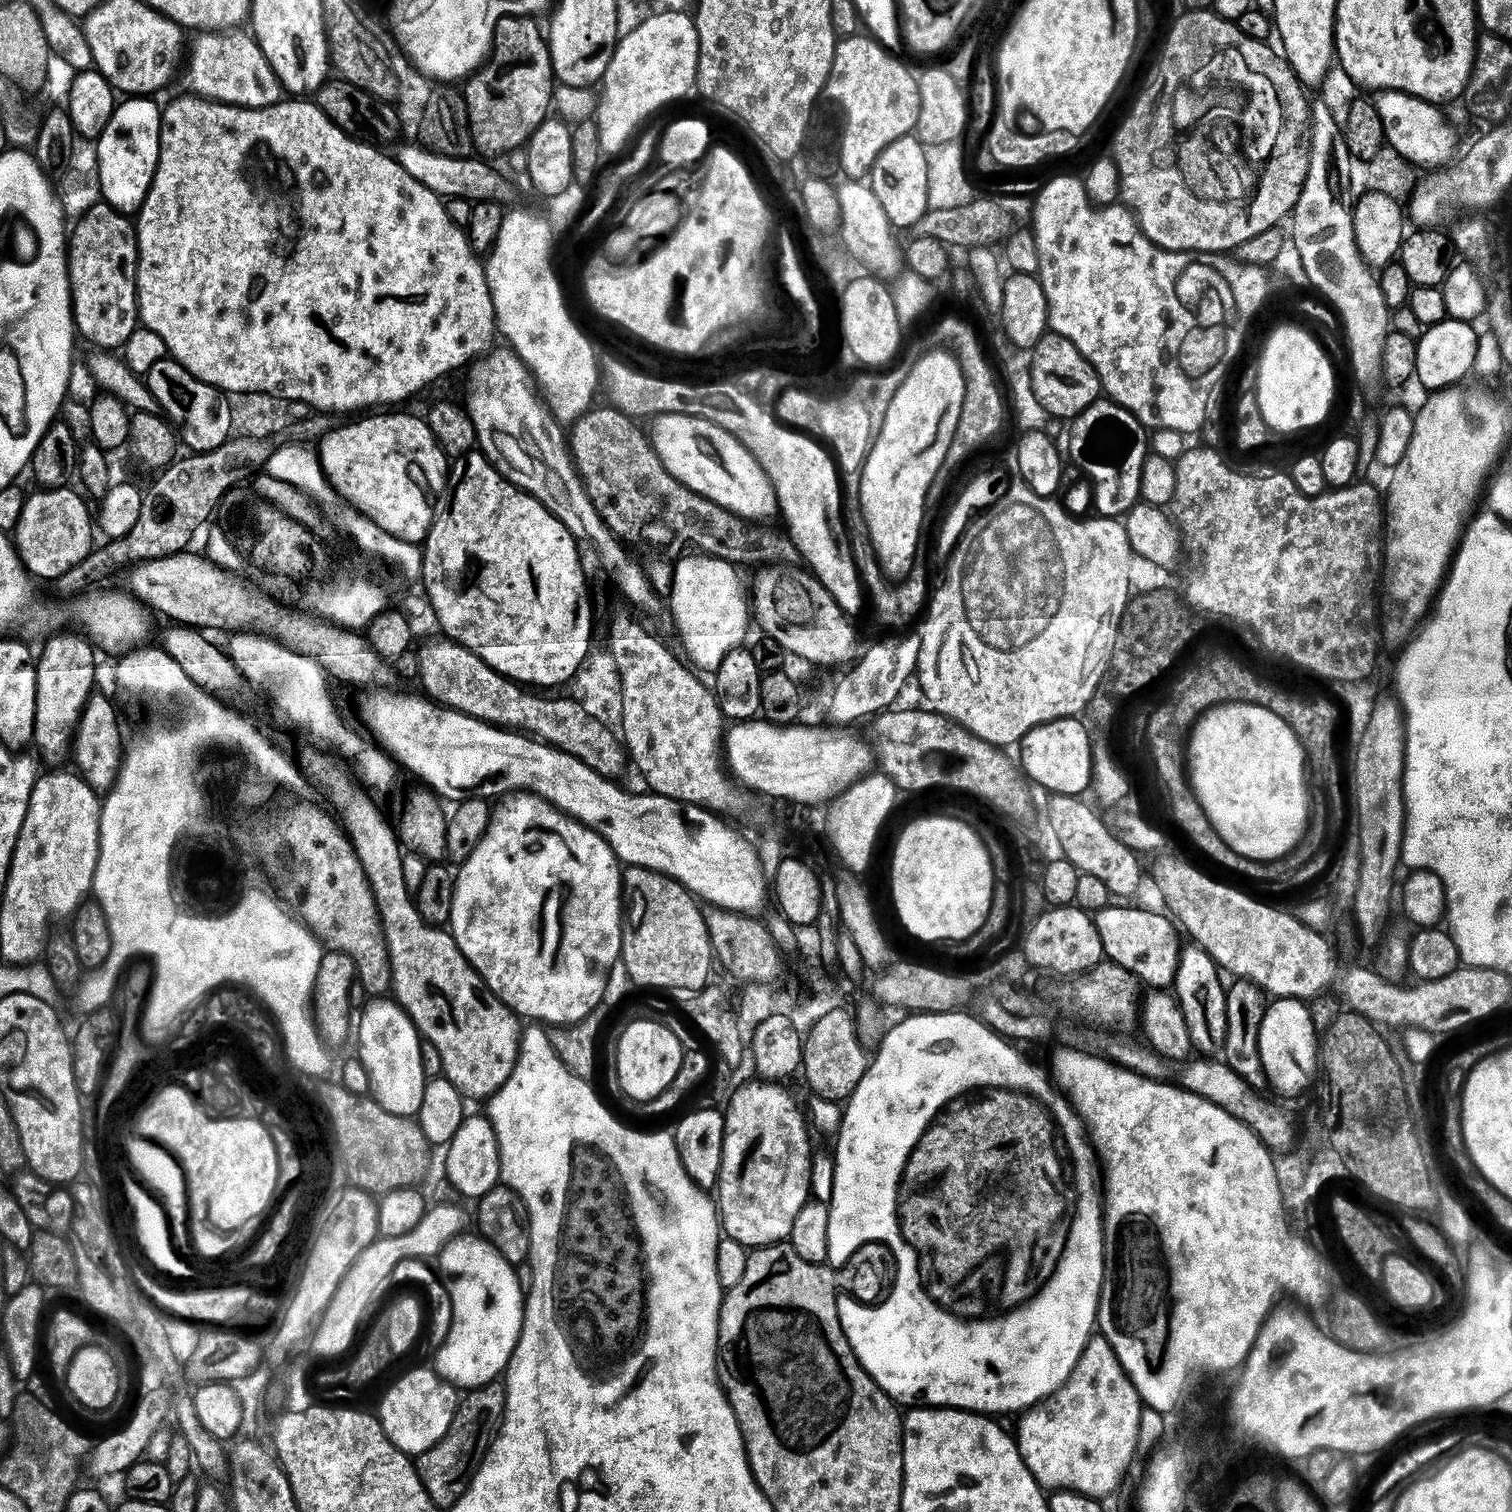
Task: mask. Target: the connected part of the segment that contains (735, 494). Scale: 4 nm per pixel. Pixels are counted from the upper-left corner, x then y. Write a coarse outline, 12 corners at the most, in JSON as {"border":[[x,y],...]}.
{"border":[[657,416],[650,443],[694,495],[745,522],[777,515],[764,467],[724,428]]}

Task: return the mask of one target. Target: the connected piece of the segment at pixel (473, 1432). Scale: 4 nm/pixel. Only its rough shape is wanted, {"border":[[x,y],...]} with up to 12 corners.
{"border":[[500,1382],[469,1391],[415,1461],[437,1509],[468,1493],[500,1431]]}

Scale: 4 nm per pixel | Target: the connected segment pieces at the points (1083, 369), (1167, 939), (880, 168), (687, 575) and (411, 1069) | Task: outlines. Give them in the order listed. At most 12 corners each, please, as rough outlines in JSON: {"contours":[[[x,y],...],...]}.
{"contours":[[[1070,341],[1031,349],[1033,394],[1075,421],[1101,399],[1100,379]],[[1115,906],[1095,913],[1105,957],[1141,982],[1172,951],[1173,921]],[[915,135],[872,163],[870,187],[896,230],[930,211],[928,160]],[[679,559],[670,612],[714,674],[745,645],[752,612],[735,565]],[[391,999],[360,1016],[360,1064],[390,1114],[419,1117],[422,1037]]]}

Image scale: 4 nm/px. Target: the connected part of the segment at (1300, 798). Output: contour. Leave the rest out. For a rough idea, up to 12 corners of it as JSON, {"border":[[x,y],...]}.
{"border":[[1271,707],[1201,716],[1186,756],[1208,823],[1239,856],[1288,857],[1313,793]]}

